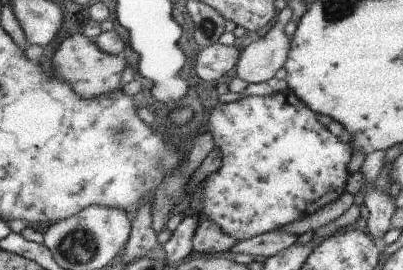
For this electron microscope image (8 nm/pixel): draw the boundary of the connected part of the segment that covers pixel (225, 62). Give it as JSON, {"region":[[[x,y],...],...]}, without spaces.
{"region":[[[219,42],[208,48],[201,49],[197,59],[197,73],[205,81],[219,81],[227,79],[227,73],[235,69],[239,61],[239,48],[223,45]]]}

